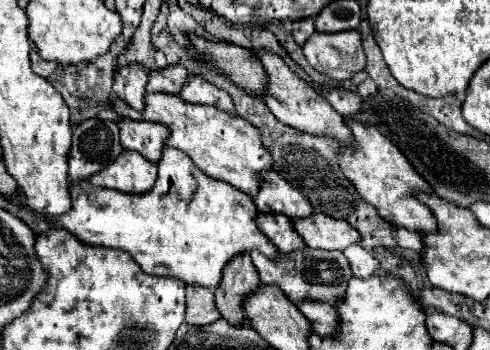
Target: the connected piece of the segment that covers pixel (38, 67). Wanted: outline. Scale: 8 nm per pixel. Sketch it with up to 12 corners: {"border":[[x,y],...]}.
{"border":[[34,47],[30,51],[32,71],[48,79],[54,75],[56,61],[40,59]]}

